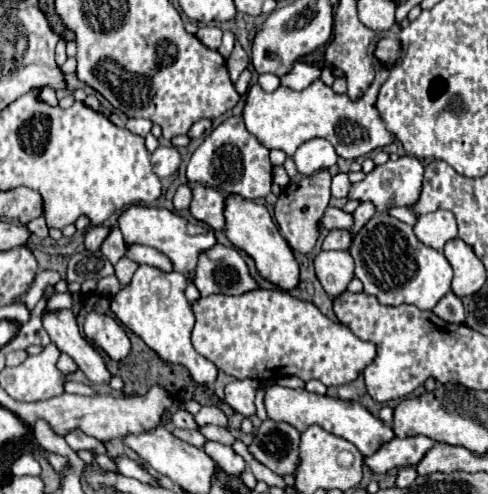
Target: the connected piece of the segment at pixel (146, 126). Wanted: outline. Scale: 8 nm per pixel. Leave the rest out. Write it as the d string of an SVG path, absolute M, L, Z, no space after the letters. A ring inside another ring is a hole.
M130 118L130 120L126 122L126 128L128 128L130 132L138 134L138 136L146 136L146 134L151 131L152 126L153 123L150 122L150 120L146 120L146 118L140 118L140 120Z

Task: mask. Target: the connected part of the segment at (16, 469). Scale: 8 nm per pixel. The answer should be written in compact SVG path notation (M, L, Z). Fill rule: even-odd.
M22 454L14 464L12 464L12 474L14 476L38 476L40 474L40 464L34 456Z

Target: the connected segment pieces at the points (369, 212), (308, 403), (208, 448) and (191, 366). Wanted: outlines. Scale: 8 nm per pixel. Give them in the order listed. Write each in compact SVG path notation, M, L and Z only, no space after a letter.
M368 202L360 204L360 206L356 208L356 212L354 212L354 226L352 226L352 232L356 234L356 232L374 216L374 212L376 212L376 208L372 208L372 204L368 204Z
M274 384L274 386L266 388L264 406L266 406L268 418L278 420L278 422L288 422L294 428L298 428L300 432L304 432L312 424L318 424L326 432L352 442L364 456L374 454L382 444L386 444L388 440L394 438L394 432L390 426L386 426L382 420L372 416L362 404L358 404L354 400L346 402L346 400L338 400L338 398L330 398L330 396L316 396L304 388L292 390L292 388Z
M207 440L203 450L226 474L240 474L246 466L244 459L234 452L230 446Z
M138 266L130 284L122 286L120 292L110 300L110 310L114 316L140 336L162 360L184 366L198 384L210 384L216 380L216 366L200 356L190 342L190 332L194 326L194 314L184 296L188 280L178 272L162 272L152 266Z

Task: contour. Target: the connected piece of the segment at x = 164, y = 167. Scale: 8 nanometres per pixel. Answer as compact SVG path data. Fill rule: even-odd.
M158 146L158 150L152 154L152 168L154 174L160 178L172 176L180 166L180 154L174 146Z

